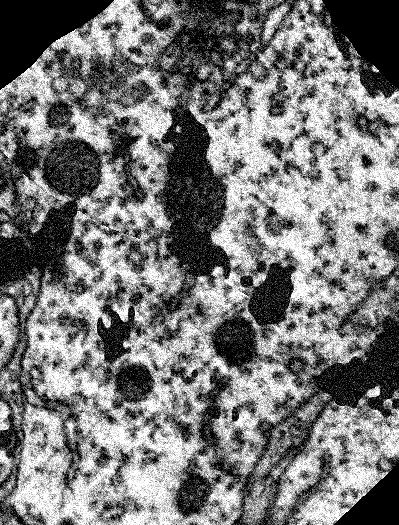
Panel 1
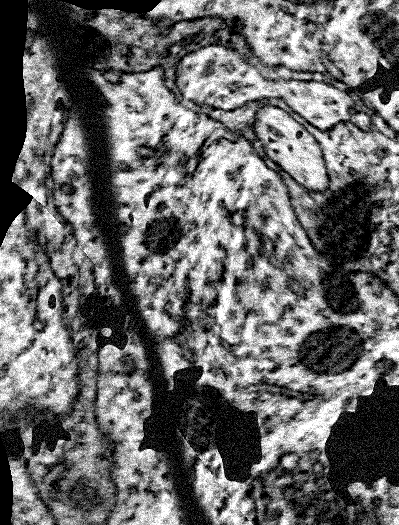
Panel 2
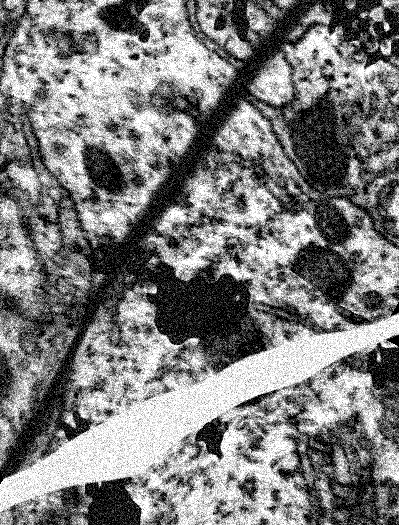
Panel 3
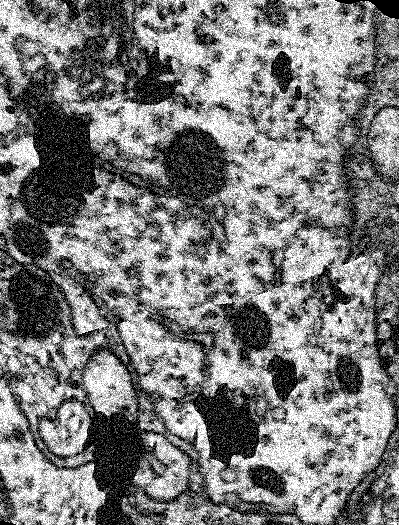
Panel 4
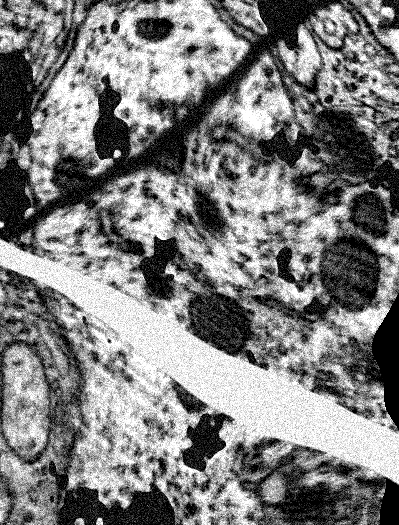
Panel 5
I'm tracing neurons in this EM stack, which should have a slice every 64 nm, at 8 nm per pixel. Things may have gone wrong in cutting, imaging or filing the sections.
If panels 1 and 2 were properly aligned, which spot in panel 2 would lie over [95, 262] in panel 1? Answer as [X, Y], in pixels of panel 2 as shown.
[276, 293]

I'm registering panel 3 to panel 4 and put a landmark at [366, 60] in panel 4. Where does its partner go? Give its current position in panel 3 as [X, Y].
[82, 521]

